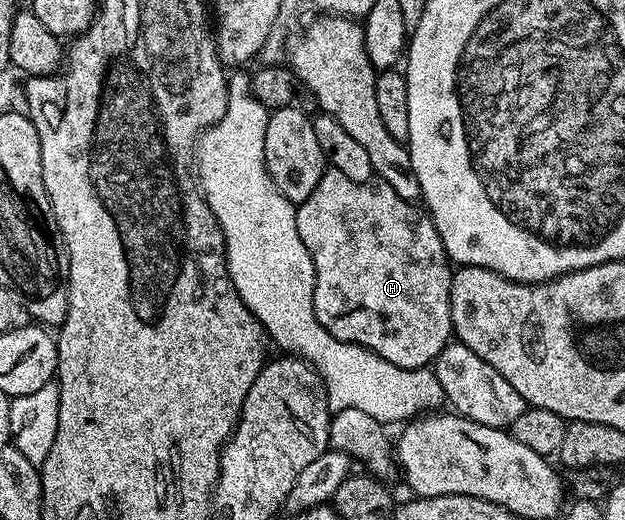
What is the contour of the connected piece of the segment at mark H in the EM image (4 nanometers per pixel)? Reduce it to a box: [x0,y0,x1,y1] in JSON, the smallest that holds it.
[295,168,453,370]

